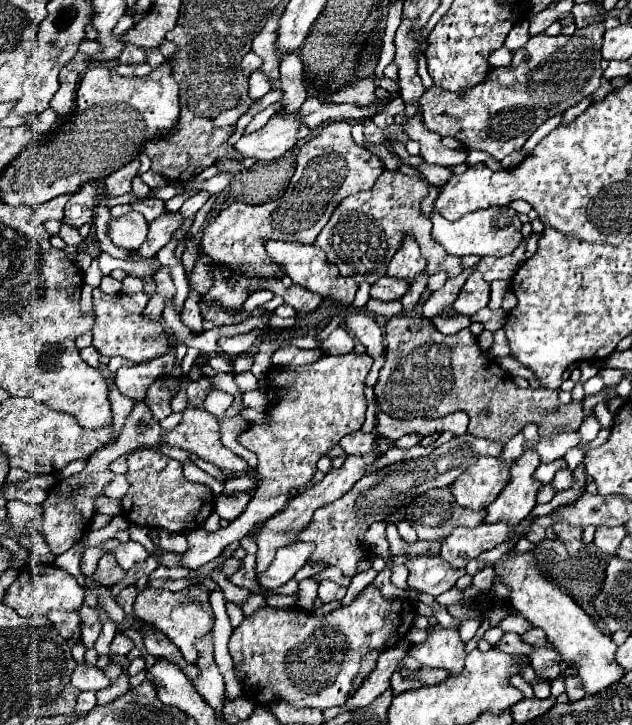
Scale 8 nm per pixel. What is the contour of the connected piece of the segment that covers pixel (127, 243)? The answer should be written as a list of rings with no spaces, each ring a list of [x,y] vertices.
[[[136,211],[110,221],[110,239],[122,249],[138,249],[144,243],[146,233],[148,221]]]

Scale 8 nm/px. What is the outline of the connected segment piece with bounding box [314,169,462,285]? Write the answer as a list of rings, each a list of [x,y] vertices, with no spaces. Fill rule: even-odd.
[[[384,169],[376,185],[372,187],[372,191],[356,193],[344,199],[334,209],[330,221],[320,231],[314,245],[326,251],[328,261],[332,261],[338,267],[340,275],[348,275],[348,277],[362,275],[362,279],[358,281],[366,281],[372,285],[376,279],[380,279],[386,273],[386,265],[396,253],[402,241],[402,235],[408,233],[418,241],[422,255],[428,261],[426,271],[430,275],[444,269],[448,271],[450,277],[456,277],[462,271],[460,259],[452,257],[448,261],[446,259],[448,253],[432,239],[432,221],[422,213],[422,207],[420,207],[426,195],[428,195],[428,185],[424,181],[412,179],[400,171]],[[444,259],[446,259],[446,265],[444,265]]]

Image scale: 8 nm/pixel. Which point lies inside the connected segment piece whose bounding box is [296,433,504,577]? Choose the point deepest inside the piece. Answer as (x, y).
(337, 529)

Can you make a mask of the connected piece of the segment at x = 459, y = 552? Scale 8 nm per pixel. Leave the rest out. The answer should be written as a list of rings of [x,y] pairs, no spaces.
[[[480,523],[474,529],[468,527],[456,527],[440,547],[440,557],[450,563],[452,569],[464,569],[466,563],[480,553],[496,547],[498,543],[504,543],[512,535],[512,527],[504,523],[496,525],[484,525]]]

